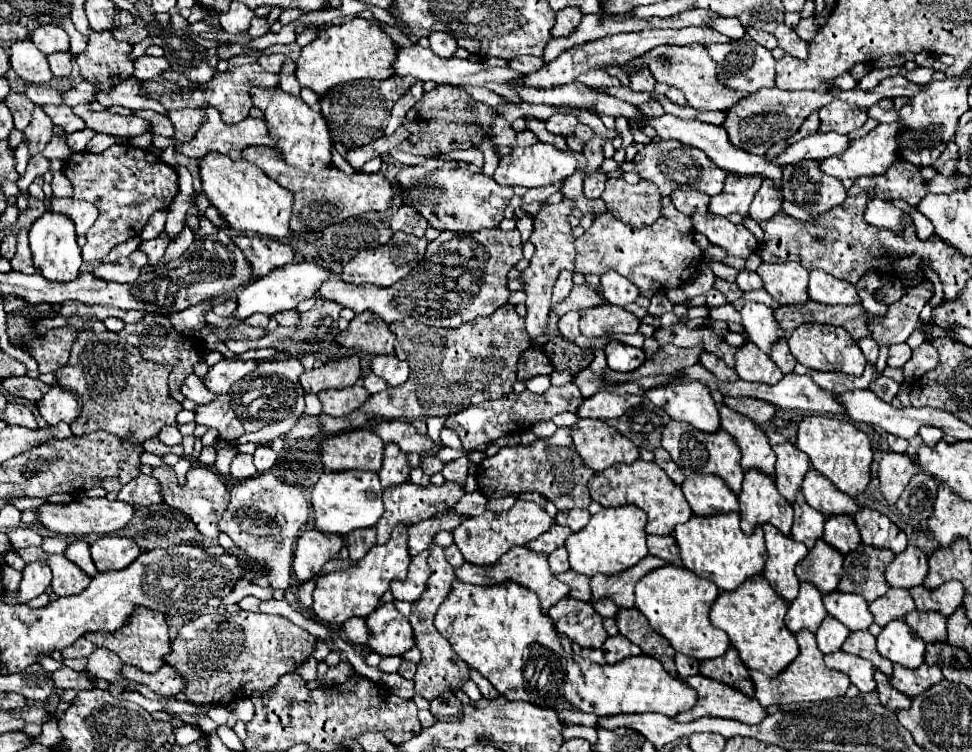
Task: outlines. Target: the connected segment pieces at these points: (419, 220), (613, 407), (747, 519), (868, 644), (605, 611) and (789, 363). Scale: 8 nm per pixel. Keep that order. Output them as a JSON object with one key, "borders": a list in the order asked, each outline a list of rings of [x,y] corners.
{"borders":[[[[402,205],[396,215],[390,221],[392,231],[402,231],[402,233],[412,233],[416,237],[424,237],[428,229],[428,221],[418,215],[418,211],[412,211],[412,207]]],[[[600,391],[600,395],[592,399],[584,399],[582,405],[578,407],[576,415],[580,419],[584,417],[594,417],[594,419],[618,419],[622,417],[630,407],[636,407],[636,403],[642,403],[640,397],[636,395],[608,395],[608,391]]],[[[748,471],[744,475],[742,493],[738,495],[738,501],[742,531],[746,535],[752,535],[752,531],[764,523],[770,523],[780,533],[790,535],[794,509],[778,493],[772,477],[760,475],[758,471]]],[[[856,631],[856,633],[850,633],[844,647],[842,647],[846,653],[852,653],[852,655],[858,655],[862,659],[868,659],[872,661],[872,665],[882,671],[886,677],[892,675],[892,663],[888,659],[884,659],[878,651],[876,651],[876,639],[870,635],[870,631]]],[[[600,599],[600,603],[594,603],[594,609],[596,609],[596,613],[600,613],[602,617],[616,617],[616,613],[618,613],[618,607],[612,603],[612,601],[608,601],[608,599]]],[[[784,341],[784,343],[776,343],[776,347],[772,347],[772,355],[770,355],[770,359],[778,365],[778,369],[780,369],[784,375],[788,375],[788,373],[794,371],[796,359],[794,359],[792,353],[788,351],[786,341]]]]}

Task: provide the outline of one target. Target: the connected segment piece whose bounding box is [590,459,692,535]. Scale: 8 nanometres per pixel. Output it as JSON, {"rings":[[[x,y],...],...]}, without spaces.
{"rings":[[[638,459],[632,465],[612,465],[600,473],[594,473],[590,479],[590,497],[602,507],[622,507],[636,505],[648,515],[646,533],[652,535],[670,535],[676,525],[686,523],[692,517],[692,509],[684,499],[680,487],[676,487],[656,463],[646,463]]]}

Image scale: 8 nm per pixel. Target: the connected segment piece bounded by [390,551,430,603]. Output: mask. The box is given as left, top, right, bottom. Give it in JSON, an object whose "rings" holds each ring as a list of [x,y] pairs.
{"rings":[[[422,551],[420,555],[416,555],[412,559],[410,569],[408,569],[408,577],[404,581],[392,581],[390,583],[390,591],[392,591],[396,601],[414,603],[426,591],[428,577],[430,577],[430,569],[428,569],[426,559],[428,559],[428,551]]]}

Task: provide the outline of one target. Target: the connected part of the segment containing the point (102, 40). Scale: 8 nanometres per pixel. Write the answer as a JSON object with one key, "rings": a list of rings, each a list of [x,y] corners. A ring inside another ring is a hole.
{"rings":[[[110,31],[92,33],[86,51],[76,57],[80,75],[108,93],[112,73],[118,73],[122,79],[134,73],[134,63],[128,59],[130,51],[132,45],[116,41]]]}

